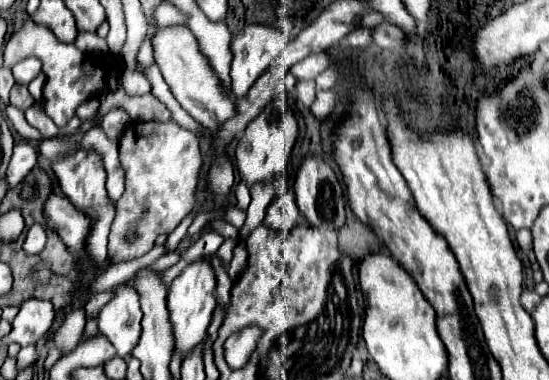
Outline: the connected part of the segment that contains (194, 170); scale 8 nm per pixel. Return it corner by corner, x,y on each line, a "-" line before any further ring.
143,122
143,124
131,124
125,134
119,140
119,158
125,168
125,192
115,204
115,220
111,224
109,234
109,260
113,264
117,262
129,262
133,258
139,258
147,254
155,238
159,234
171,234
177,224
195,208
195,192
199,190
199,170
201,170
201,152
199,152
199,140
191,130
181,128
177,122

